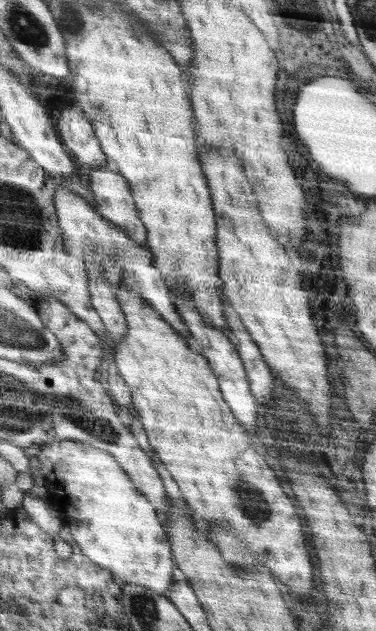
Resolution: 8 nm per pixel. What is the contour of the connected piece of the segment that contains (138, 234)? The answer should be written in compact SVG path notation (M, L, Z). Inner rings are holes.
M111 162L98 170L92 169L91 191L98 203L98 211L111 222L118 224L139 244L148 247L149 232L132 194L130 183Z

